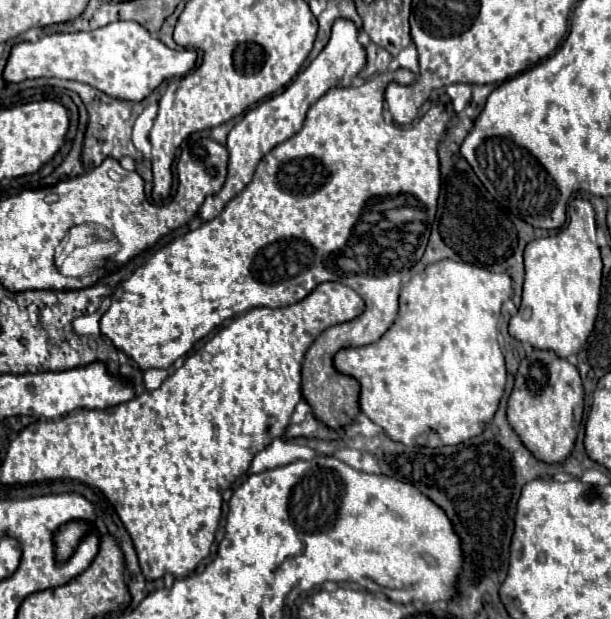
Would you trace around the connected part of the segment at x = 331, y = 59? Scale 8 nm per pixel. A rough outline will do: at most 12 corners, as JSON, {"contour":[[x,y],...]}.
{"contour":[[352,20],[280,94],[228,134],[228,178],[202,220],[252,180],[262,156],[294,136],[308,108],[366,66]]}

